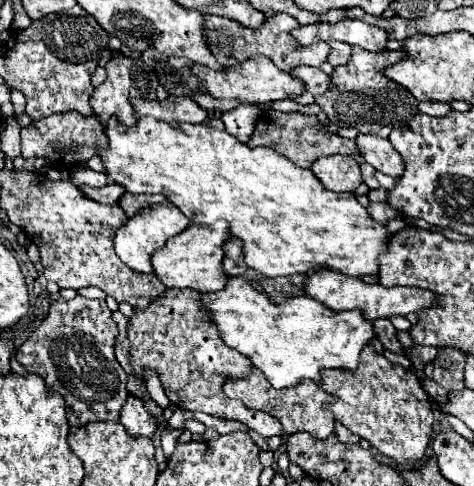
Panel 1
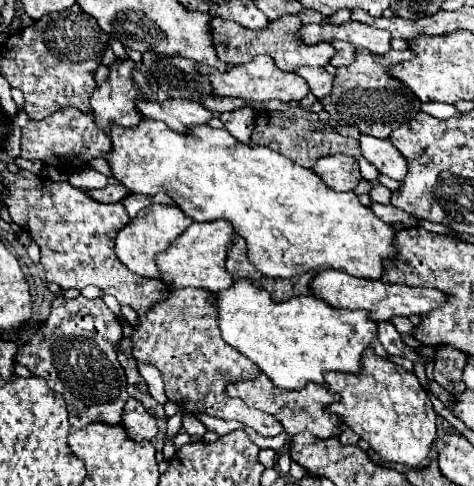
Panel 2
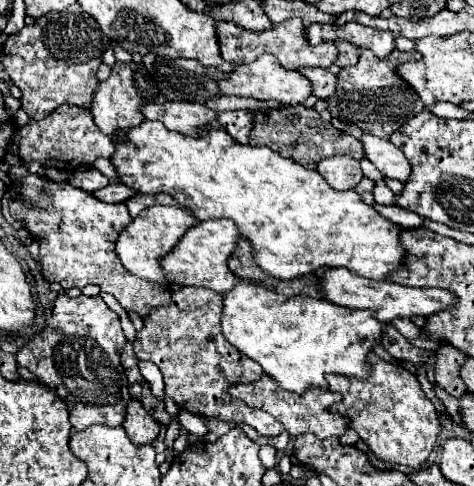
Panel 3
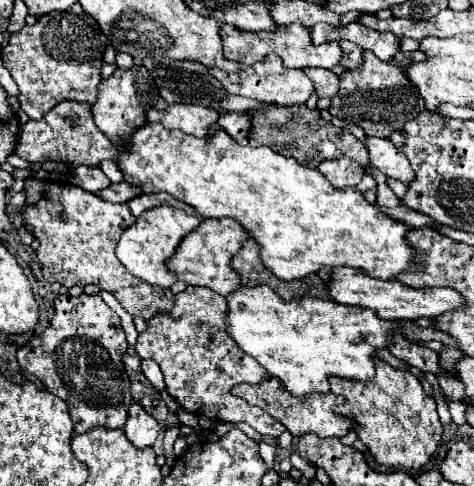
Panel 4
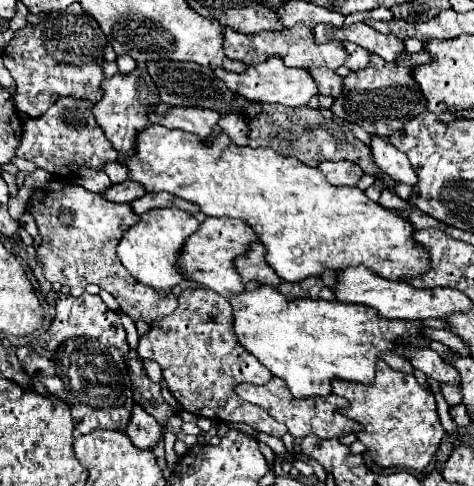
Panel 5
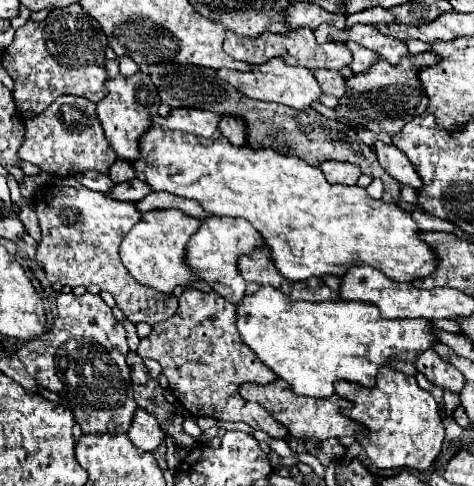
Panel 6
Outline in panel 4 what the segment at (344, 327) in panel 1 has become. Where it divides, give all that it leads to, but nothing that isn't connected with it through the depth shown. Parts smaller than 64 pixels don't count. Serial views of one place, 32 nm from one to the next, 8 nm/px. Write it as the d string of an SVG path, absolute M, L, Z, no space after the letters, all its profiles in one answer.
M242 284L238 292L232 292L232 296L226 296L228 302L228 314L224 318L228 336L254 360L260 362L260 366L266 368L266 372L282 382L282 386L292 392L294 396L304 396L310 392L328 392L328 376L340 376L350 380L362 380L368 382L374 376L374 354L378 348L386 346L386 340L392 330L400 330L396 322L386 322L376 316L376 312L368 308L354 308L354 306L342 306L332 300L318 300L310 296L292 298L288 302L280 304L280 296L260 284L260 286L246 286Z

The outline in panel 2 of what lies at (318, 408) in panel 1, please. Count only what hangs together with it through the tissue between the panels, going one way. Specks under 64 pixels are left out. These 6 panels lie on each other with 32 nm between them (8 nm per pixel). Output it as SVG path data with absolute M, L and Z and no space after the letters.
M258 374L256 378L252 380L242 380L242 382L234 382L234 384L228 384L226 386L226 394L232 396L232 398L240 398L246 402L246 406L252 406L252 408L260 408L272 416L276 416L280 420L280 424L284 424L284 432L288 436L296 436L300 432L312 432L314 436L318 438L330 438L330 436L338 436L340 430L340 420L334 412L330 412L330 404L336 402L336 394L330 394L328 390L324 388L316 388L314 384L314 390L308 392L308 390L300 390L300 392L288 392L288 390L280 390L276 388L268 376L265 374Z

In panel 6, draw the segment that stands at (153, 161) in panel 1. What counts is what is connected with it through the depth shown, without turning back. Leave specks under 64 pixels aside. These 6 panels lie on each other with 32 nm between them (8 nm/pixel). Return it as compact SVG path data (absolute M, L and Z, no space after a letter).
M152 126L140 138L140 158L132 162L132 168L136 178L156 192L164 190L180 198L196 200L204 212L212 216L248 220L270 248L270 260L276 264L276 270L292 282L326 274L344 276L350 266L360 264L372 266L384 272L384 276L400 282L412 282L436 270L434 252L418 238L416 222L408 212L384 204L382 200L372 200L360 186L332 186L320 168L314 168L296 156L282 156L272 148L254 150L248 146L234 146L226 138L216 138L210 146L202 146L192 134Z

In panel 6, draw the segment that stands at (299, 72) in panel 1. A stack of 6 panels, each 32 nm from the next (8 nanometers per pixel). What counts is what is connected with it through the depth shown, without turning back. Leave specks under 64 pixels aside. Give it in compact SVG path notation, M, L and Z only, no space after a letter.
M322 68L322 70L314 70L312 74L318 80L318 84L320 84L320 88L322 88L324 94L332 94L336 98L344 96L346 84L344 84L344 78L340 76L338 70L324 70Z

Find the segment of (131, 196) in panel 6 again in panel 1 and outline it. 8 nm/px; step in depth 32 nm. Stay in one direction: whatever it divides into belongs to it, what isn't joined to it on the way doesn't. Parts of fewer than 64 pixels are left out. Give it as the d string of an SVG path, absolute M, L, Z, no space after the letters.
M114 182L106 184L104 188L88 188L88 186L84 186L84 188L80 188L80 190L82 190L84 196L88 196L90 200L100 202L100 204L114 204L114 202L126 192L124 188L120 188L120 186L114 184Z

